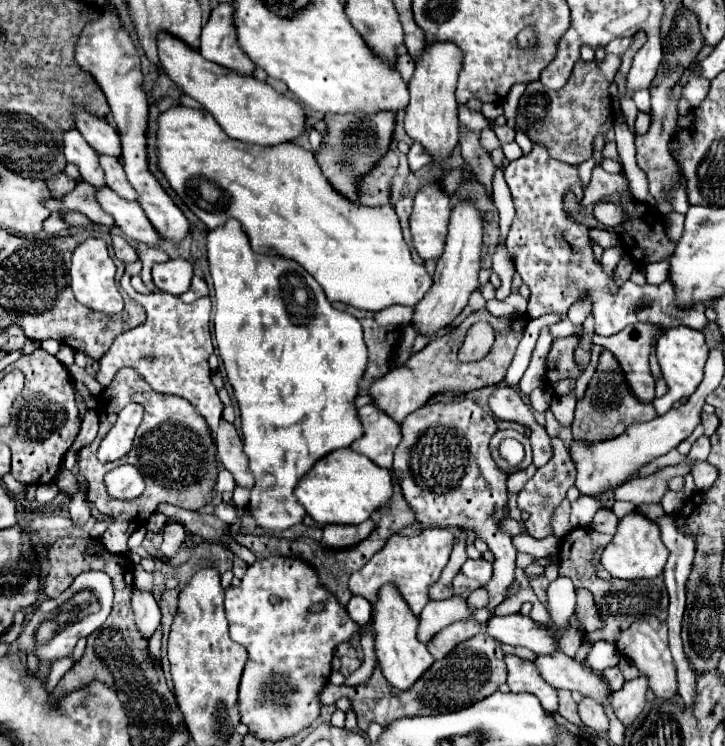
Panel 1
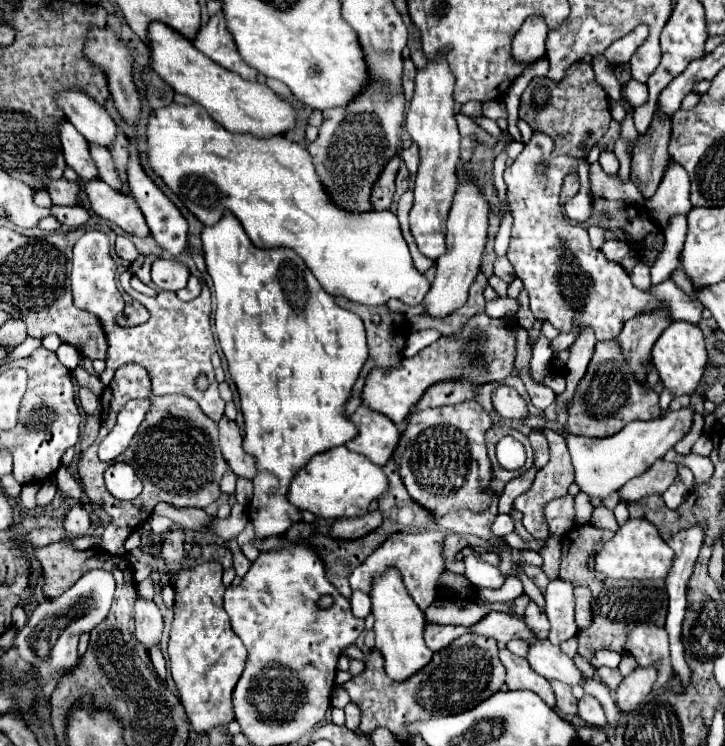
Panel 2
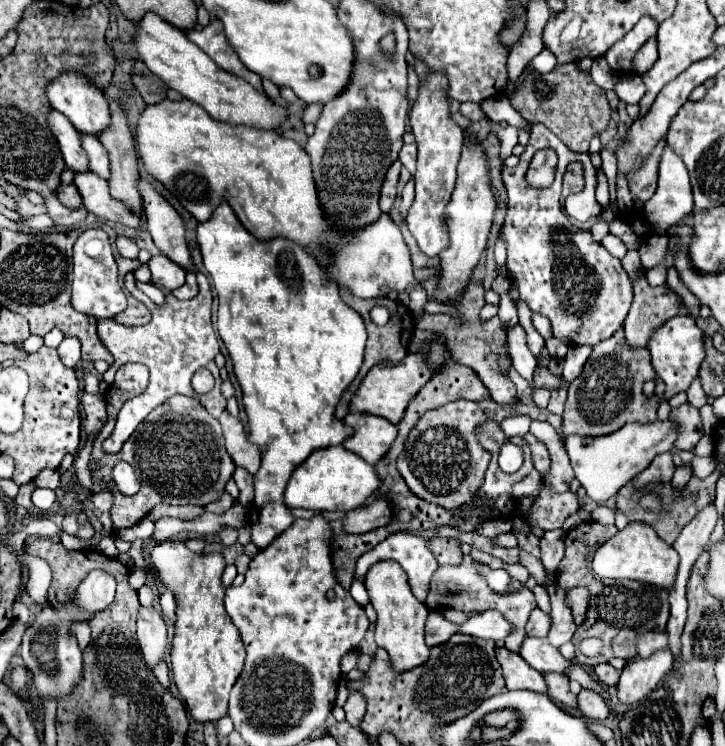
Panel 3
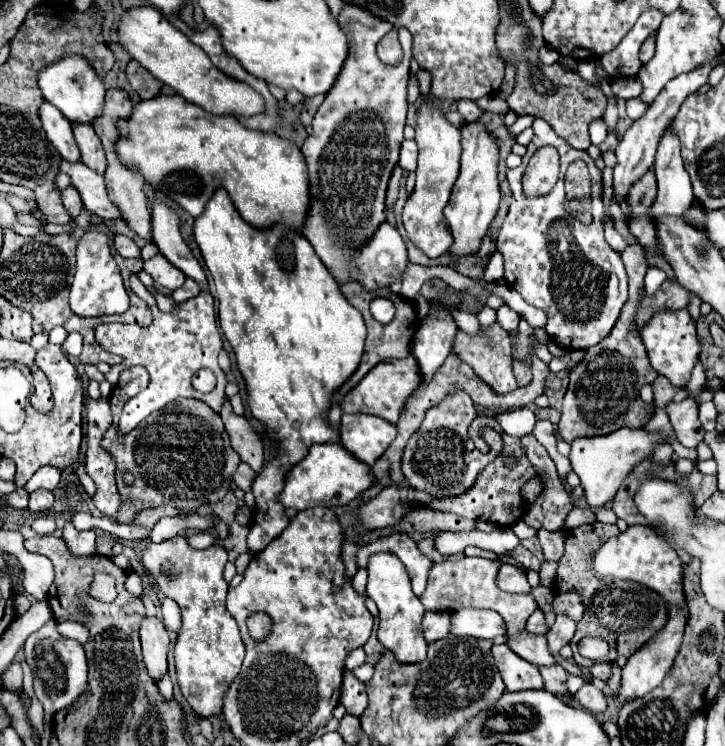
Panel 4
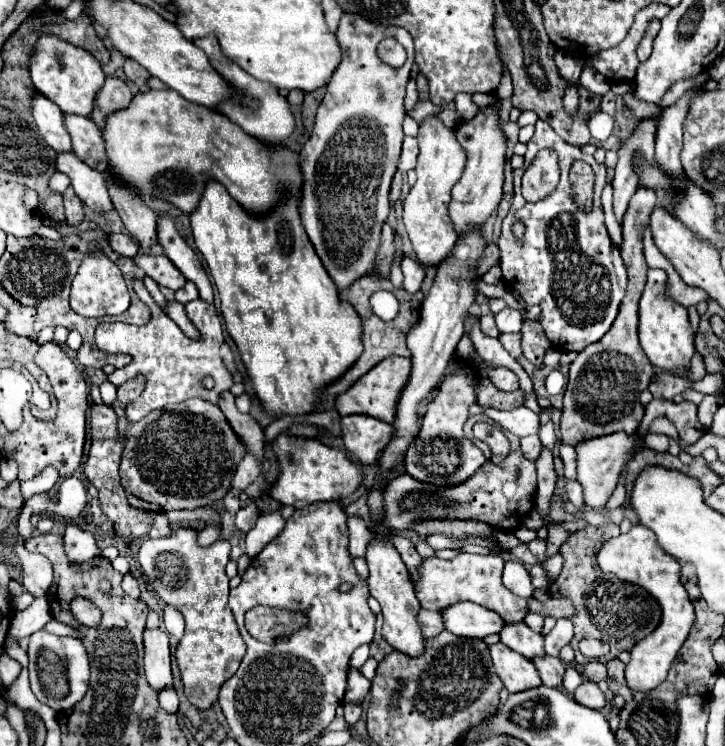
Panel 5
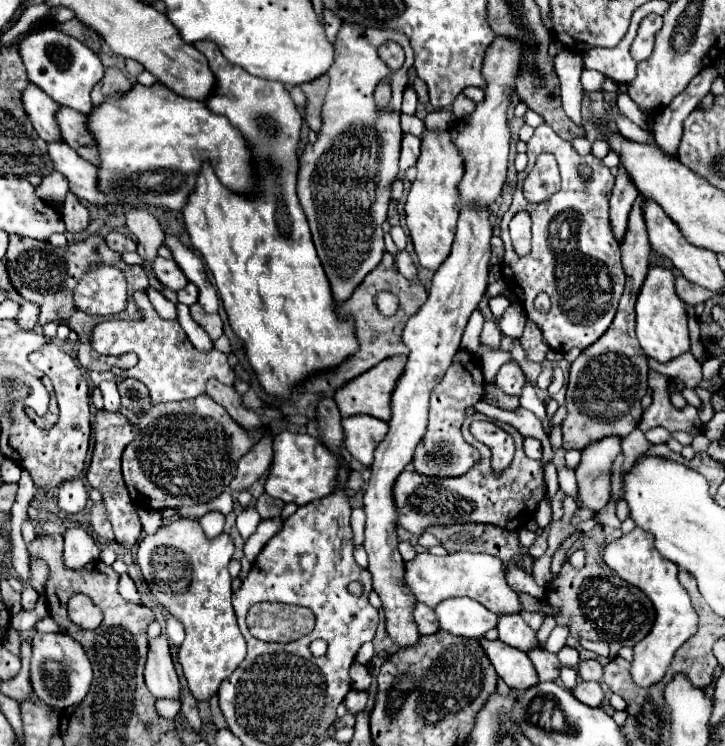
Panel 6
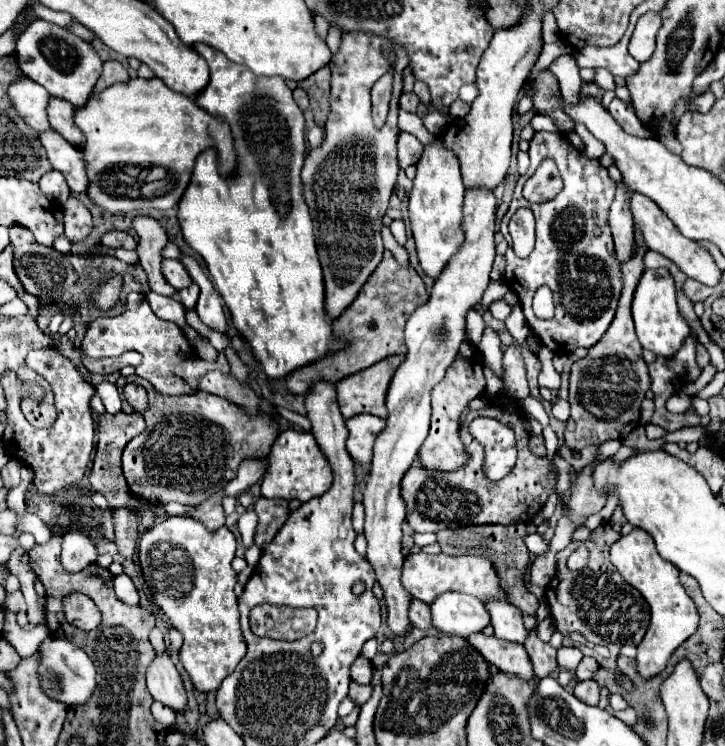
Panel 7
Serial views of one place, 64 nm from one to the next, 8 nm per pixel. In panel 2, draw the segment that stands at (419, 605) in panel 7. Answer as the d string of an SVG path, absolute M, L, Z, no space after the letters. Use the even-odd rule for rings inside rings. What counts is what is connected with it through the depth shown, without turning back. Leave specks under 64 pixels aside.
M432 624L432 628L426 628L426 632L424 632L424 642L432 652L440 652L448 644L452 644L456 638L460 638L468 632L470 632L468 626L440 626L440 628L436 628Z

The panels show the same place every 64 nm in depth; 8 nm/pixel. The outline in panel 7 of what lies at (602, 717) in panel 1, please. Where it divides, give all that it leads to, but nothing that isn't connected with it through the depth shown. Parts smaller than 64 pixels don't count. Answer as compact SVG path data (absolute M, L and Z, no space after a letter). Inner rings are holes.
M596 680L578 682L578 684L574 686L574 694L576 694L578 700L582 700L584 704L598 706L598 700L600 700L600 686L596 684Z

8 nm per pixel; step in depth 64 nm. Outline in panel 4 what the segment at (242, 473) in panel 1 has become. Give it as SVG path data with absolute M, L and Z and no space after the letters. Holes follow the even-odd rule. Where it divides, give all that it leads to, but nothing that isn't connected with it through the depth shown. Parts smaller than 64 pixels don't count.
M228 400L224 402L220 416L222 416L224 428L226 428L228 436L230 436L232 450L252 470L260 472L262 466L264 466L264 446L262 446L262 438L258 436L258 432L254 432L250 428L250 422L244 416L236 416L232 412L232 406L230 406Z

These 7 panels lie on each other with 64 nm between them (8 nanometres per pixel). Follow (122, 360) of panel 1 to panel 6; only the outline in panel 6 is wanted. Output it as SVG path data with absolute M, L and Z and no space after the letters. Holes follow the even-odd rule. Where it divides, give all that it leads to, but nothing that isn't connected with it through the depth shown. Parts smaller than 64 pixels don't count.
M136 291L134 300L138 308L144 312L144 320L110 320L106 324L98 324L90 336L92 348L100 354L118 356L124 352L134 352L138 356L138 364L117 376L116 383L128 377L142 380L150 390L152 404L188 400L206 394L206 382L210 378L216 378L222 384L234 384L234 372L226 360L226 354L218 352L216 348L212 348L210 352L196 350L176 320L164 320L158 316L158 312L148 300L146 291ZM198 302L190 306L192 318L200 325L210 336L212 342L216 342L222 336L222 320L218 314L208 314L202 310Z

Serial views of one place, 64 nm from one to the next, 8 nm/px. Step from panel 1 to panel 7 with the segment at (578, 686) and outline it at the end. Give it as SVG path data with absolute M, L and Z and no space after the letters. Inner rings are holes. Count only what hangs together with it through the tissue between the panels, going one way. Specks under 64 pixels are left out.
M490 600L490 602L486 602L486 606L488 606L492 626L494 626L494 632L498 638L514 642L514 644L526 642L530 630L524 628L522 612L514 604L510 604L506 600Z

